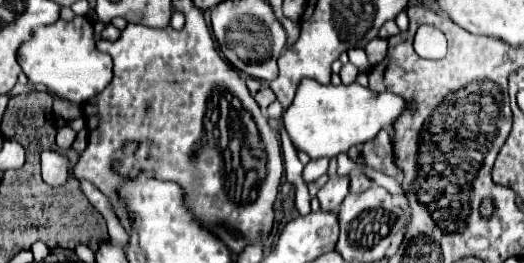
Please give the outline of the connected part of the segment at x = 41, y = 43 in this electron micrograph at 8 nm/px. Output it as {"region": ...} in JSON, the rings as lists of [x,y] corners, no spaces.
{"region":[[[75,17],[73,21],[59,19],[59,23],[51,27],[35,27],[29,39],[25,39],[19,47],[17,61],[31,83],[45,85],[55,95],[83,105],[87,99],[103,91],[113,75],[111,57],[97,51],[95,41],[93,23],[87,17]]]}

